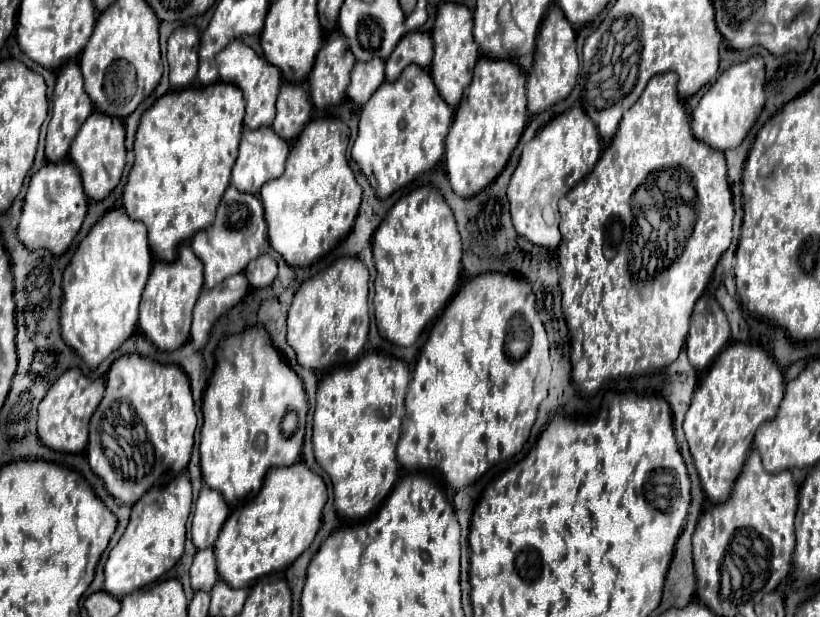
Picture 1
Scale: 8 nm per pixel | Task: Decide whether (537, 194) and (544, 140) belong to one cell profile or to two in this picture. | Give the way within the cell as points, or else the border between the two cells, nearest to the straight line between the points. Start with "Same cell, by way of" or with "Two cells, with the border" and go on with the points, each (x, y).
Same cell, by way of (554, 181), (550, 160)

